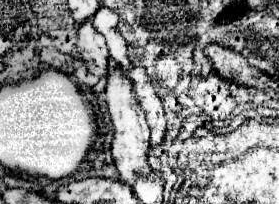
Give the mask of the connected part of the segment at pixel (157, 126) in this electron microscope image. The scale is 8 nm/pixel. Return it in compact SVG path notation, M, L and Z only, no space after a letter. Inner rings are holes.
M143 66L131 68L129 76L135 84L137 100L143 108L147 124L151 128L151 148L159 148L163 144L163 136L165 136L165 112L163 112L161 98L157 96L157 92L153 88L153 80L149 78L149 74L145 72Z

